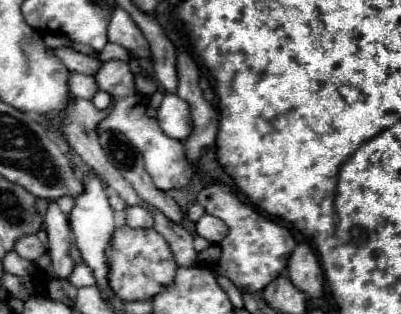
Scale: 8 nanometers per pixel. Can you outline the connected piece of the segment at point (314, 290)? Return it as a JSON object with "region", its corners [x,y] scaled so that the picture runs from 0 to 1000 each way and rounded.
{"region":[[[748,771],[718,828],[718,885],[778,949],[803,943],[808,866],[768,771]]]}

